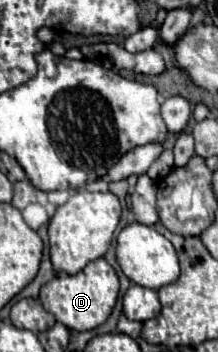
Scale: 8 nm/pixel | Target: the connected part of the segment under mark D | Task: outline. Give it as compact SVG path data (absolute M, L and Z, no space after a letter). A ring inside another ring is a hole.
M97 258L89 262L75 276L59 274L53 280L49 280L41 288L39 302L43 304L43 308L47 308L47 312L51 312L57 318L57 322L65 324L69 330L85 332L85 330L93 330L101 326L107 320L107 316L111 314L117 302L117 296L119 296L119 278L115 270L107 264L107 260Z

